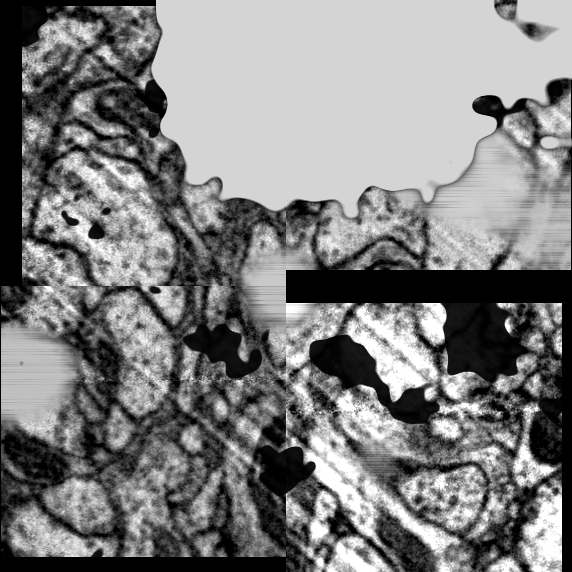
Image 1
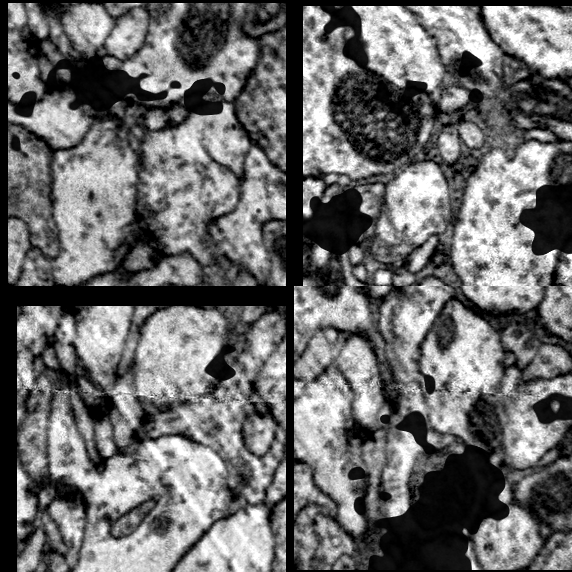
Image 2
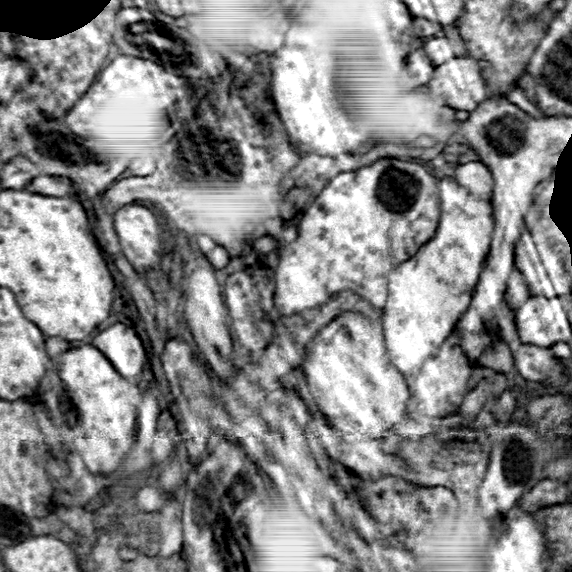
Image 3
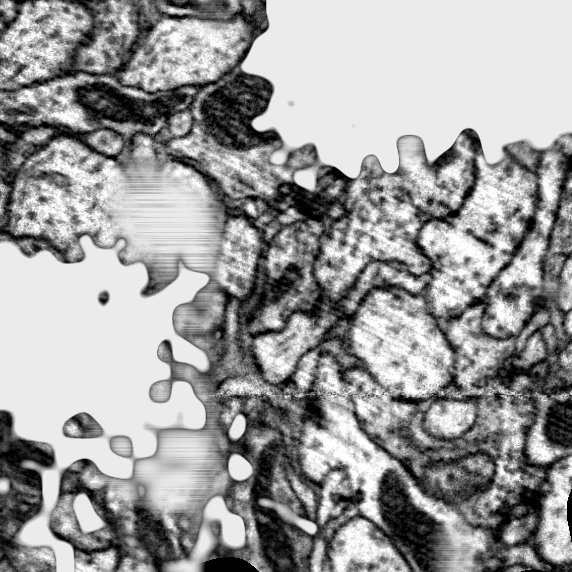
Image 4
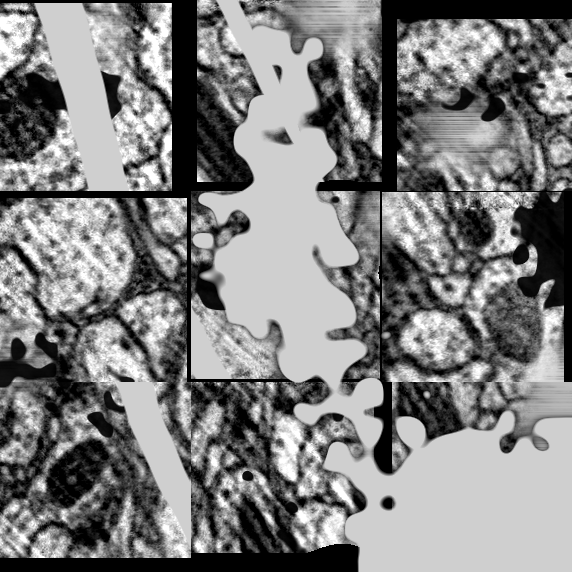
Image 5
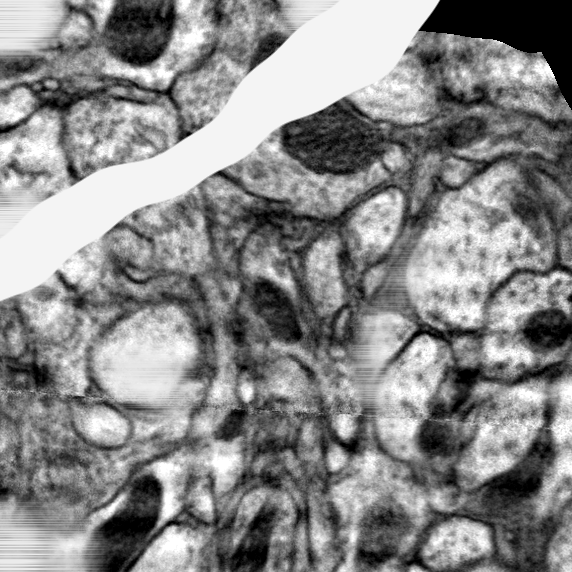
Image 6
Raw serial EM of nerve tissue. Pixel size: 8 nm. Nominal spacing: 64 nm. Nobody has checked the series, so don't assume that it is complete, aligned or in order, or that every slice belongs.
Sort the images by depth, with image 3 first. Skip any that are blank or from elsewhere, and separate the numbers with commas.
3, 1, 4, 6, 5, 2

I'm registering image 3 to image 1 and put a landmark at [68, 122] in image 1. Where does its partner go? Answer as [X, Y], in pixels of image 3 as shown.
[3, 162]

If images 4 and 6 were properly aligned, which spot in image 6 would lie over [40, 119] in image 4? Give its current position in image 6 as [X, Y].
[523, 150]

